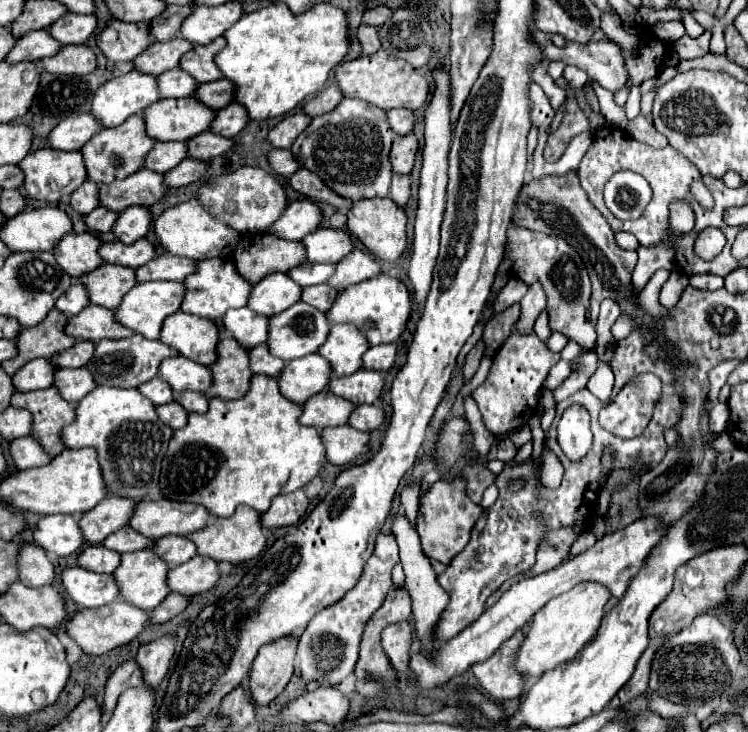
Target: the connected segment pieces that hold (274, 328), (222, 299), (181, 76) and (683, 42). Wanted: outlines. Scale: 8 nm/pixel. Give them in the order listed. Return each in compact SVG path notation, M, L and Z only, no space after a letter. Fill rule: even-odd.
M298 302L294 306L286 308L284 312L274 314L274 316L268 318L268 340L266 340L266 346L268 346L272 356L288 362L288 360L294 360L294 358L302 358L306 354L314 354L316 348L320 344L324 344L328 332L330 332L330 324L324 320L324 312L316 310L310 304Z
M216 258L216 260L200 260L196 266L196 272L186 276L184 280L186 292L180 310L188 310L186 314L194 314L200 318L220 320L226 310L230 308L242 308L246 306L250 284L236 272L236 266L230 258Z
M174 68L168 72L162 72L160 76L156 76L158 82L158 92L162 98L186 98L192 96L192 92L196 90L196 80L192 80L192 76L188 76L184 70Z
M706 30L696 40L692 40L690 36L682 36L680 40L676 40L674 50L678 54L678 60L692 60L692 58L700 58L700 56L708 54L710 38L712 38L712 32Z

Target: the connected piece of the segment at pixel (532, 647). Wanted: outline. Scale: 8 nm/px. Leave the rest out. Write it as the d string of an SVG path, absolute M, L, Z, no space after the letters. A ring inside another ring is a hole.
M578 584L570 592L550 600L540 612L534 614L530 628L516 650L514 670L522 676L542 676L548 670L554 670L558 664L564 664L582 650L582 646L592 638L598 630L600 618L604 616L604 604L608 602L610 592L600 584Z

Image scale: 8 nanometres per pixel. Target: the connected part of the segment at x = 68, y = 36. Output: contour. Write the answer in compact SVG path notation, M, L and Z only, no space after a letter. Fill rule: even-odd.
M66 14L62 16L60 20L56 20L50 28L46 28L48 34L58 40L62 46L66 44L84 44L92 32L96 30L96 16L94 14L88 14L88 16L82 16L82 14Z

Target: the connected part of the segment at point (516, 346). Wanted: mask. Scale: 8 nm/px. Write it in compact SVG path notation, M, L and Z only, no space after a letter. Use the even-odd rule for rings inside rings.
M514 332L502 344L502 348L494 354L494 364L490 368L488 378L472 392L472 398L478 402L478 408L482 412L482 422L490 434L502 438L510 430L526 424L526 420L538 408L538 392L542 388L542 382L558 360L560 354L552 352L544 342L538 340L536 334L520 336Z

